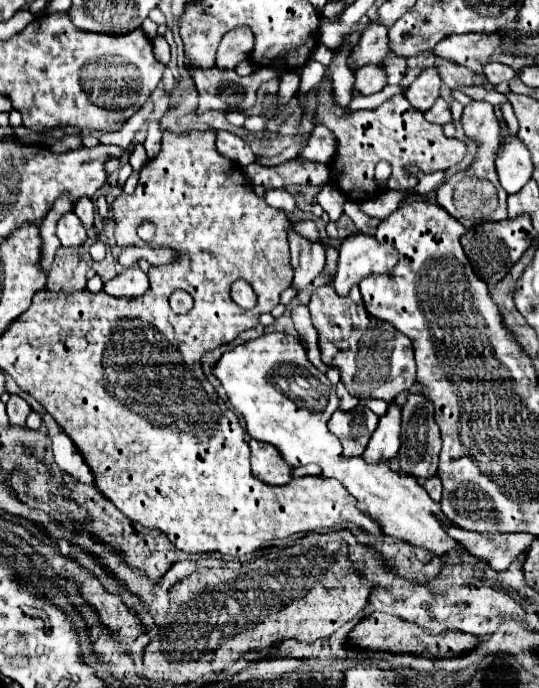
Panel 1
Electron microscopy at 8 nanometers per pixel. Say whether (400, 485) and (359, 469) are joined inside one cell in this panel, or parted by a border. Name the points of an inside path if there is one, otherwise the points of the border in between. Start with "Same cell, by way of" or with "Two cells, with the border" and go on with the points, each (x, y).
Same cell, by way of (385, 491)

